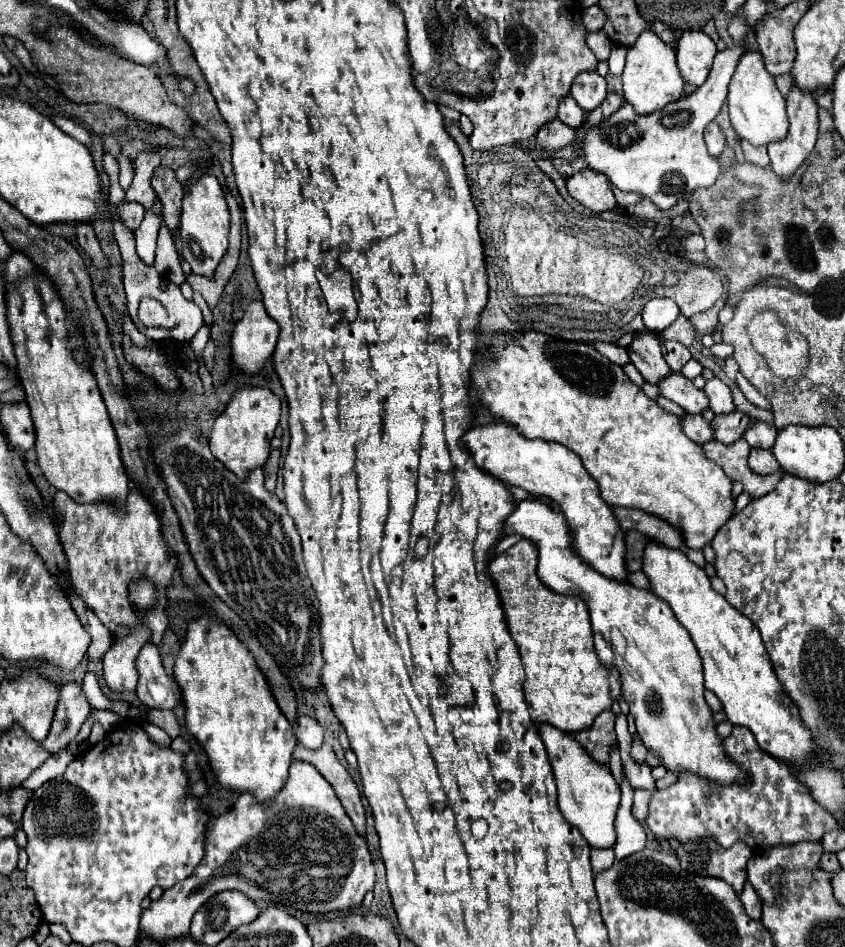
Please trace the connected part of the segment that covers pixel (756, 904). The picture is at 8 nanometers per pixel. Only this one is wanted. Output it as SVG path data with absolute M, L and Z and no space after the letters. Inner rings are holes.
M747 882L745 884L745 890L741 892L741 896L739 896L739 900L743 902L743 906L745 906L745 912L753 918L753 920L761 920L761 898L759 898L759 894L755 892L755 888Z

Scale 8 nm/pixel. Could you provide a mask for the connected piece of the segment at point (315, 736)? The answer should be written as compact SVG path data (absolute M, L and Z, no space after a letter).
M299 716L295 734L297 734L297 740L307 748L319 748L323 744L323 728L311 716Z

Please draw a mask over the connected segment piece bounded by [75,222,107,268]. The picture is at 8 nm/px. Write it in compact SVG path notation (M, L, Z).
M87 222L77 224L77 226L75 226L75 236L77 236L79 246L93 258L93 262L99 264L99 266L103 266L103 268L107 268L107 260L105 260L101 248L99 248L99 242L97 242L97 238L95 238L93 226L87 224Z

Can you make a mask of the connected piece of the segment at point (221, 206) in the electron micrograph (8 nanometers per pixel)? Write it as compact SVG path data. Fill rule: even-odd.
M205 174L197 184L191 184L183 196L183 212L181 212L181 254L191 264L195 274L213 278L215 270L229 248L229 208L225 202L223 188L219 180L211 174Z

